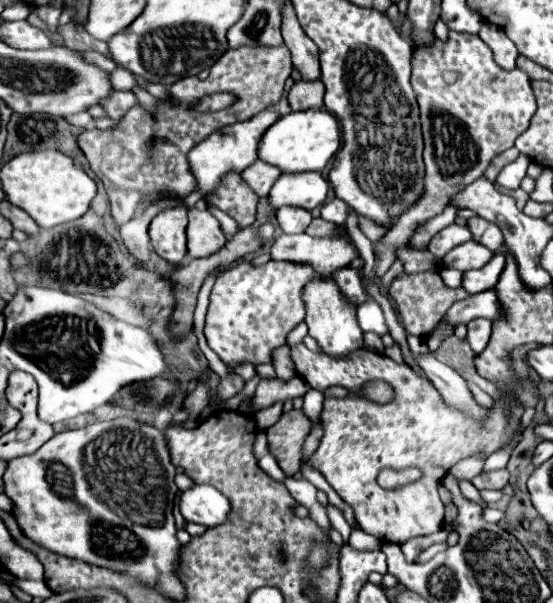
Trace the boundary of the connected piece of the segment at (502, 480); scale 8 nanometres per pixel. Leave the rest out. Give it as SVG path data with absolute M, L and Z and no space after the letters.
M498 469L498 471L488 471L488 473L480 473L472 479L472 485L476 489L502 489L504 485L508 485L510 473L508 469Z

